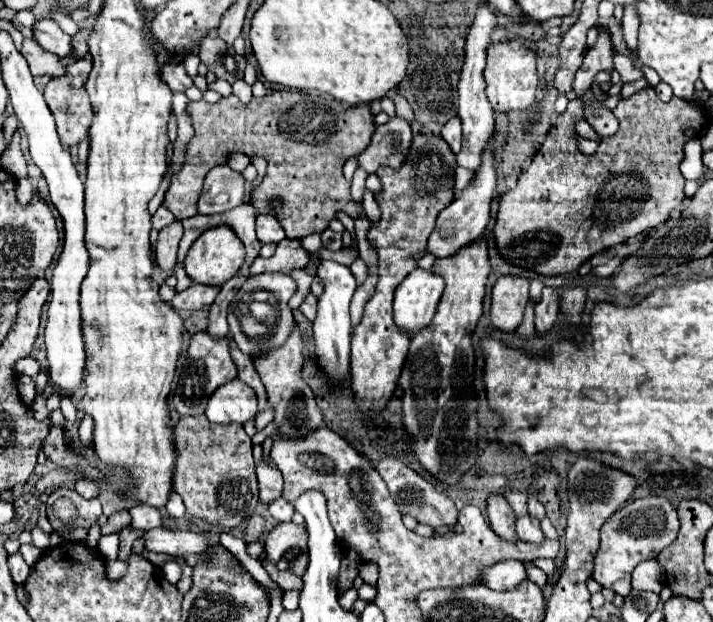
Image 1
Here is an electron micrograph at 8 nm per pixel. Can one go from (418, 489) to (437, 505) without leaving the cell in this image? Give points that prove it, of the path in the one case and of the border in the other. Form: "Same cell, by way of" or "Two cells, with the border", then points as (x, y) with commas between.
Same cell, by way of (428, 499), (437, 504)

